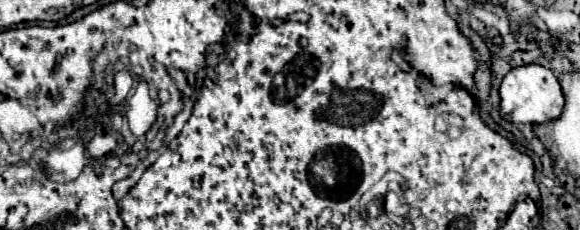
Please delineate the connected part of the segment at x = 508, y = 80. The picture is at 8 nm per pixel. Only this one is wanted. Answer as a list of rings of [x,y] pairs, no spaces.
[[[536,63],[512,69],[500,85],[500,97],[502,97],[502,103],[500,103],[502,117],[516,125],[548,123],[560,117],[564,109],[564,95],[556,75],[550,69],[544,69],[542,65],[536,65]]]

